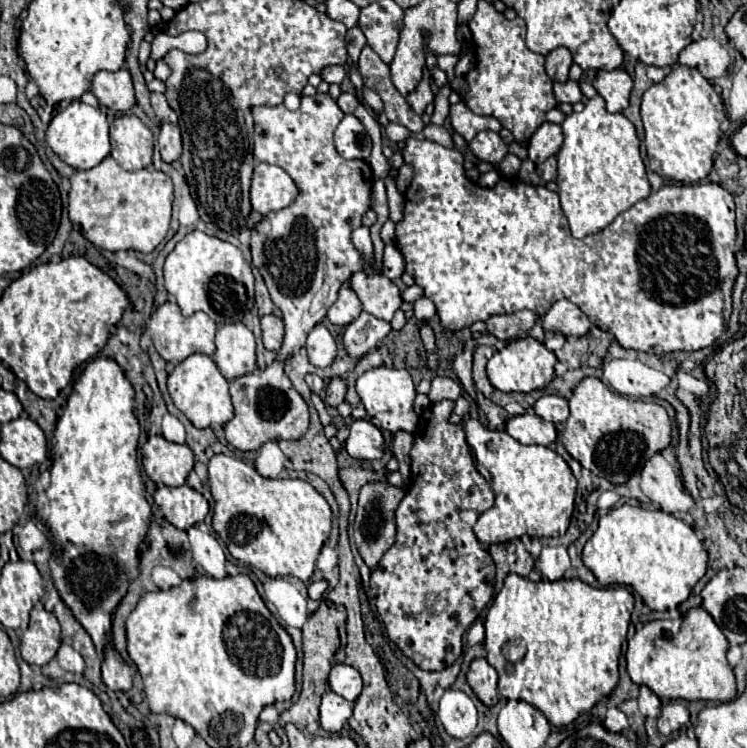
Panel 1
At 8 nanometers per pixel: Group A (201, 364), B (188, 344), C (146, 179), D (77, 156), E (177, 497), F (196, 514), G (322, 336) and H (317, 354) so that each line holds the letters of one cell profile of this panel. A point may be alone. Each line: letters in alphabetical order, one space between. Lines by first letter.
A
B
C
D
E F
G H

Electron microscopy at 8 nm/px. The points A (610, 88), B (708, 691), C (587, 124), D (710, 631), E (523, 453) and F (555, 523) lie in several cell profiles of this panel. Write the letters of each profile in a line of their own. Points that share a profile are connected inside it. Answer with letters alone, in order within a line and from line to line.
A
B D
C
E F

